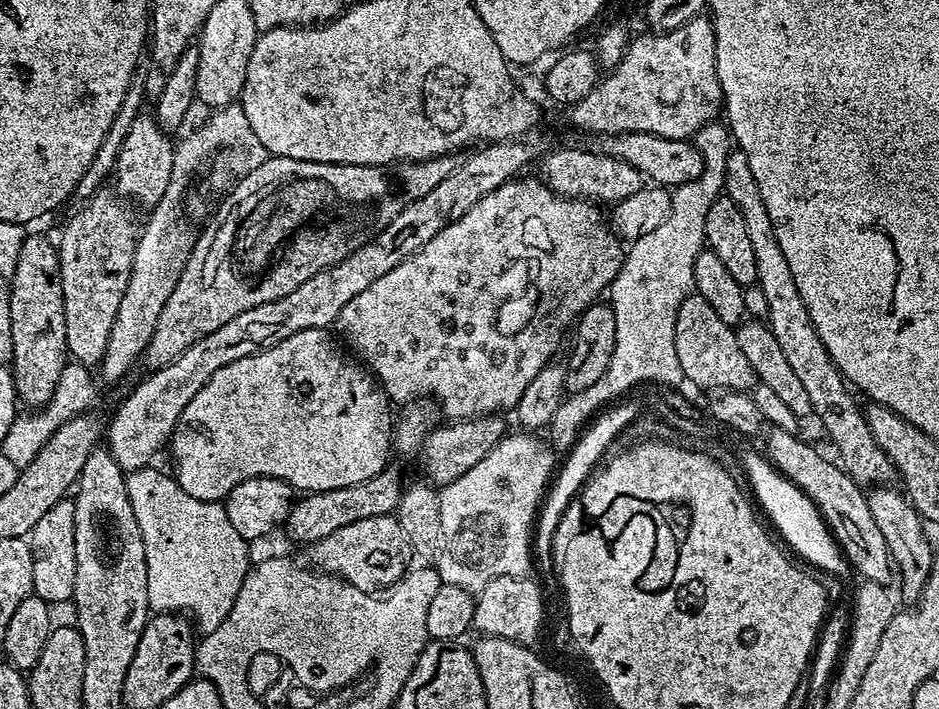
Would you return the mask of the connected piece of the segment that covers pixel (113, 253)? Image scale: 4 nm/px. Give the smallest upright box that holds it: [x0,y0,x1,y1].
[58,190,138,366]

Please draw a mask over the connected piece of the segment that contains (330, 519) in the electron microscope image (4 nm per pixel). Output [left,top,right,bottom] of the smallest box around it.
[286,466,401,546]

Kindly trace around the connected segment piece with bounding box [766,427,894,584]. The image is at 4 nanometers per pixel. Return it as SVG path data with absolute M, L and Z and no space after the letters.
M773 427L768 436L766 456L777 469L797 485L816 504L825 523L835 536L841 551L847 557L851 567L861 572L864 580L873 580L879 584L888 584L894 576L894 565L888 554L886 538L870 514L867 495L856 484L839 463L831 464L820 452L815 452L810 445L797 436Z

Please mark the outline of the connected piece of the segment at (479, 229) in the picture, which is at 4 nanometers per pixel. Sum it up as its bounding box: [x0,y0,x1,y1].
[338,178,626,421]

